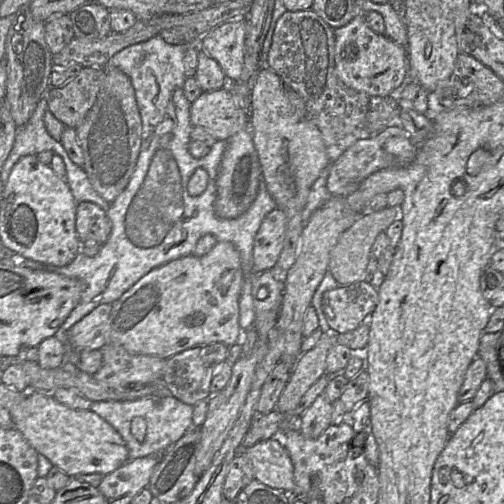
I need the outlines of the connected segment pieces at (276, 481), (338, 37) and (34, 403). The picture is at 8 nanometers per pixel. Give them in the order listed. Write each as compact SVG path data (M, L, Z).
M281 434L258 441L243 454L251 461L256 480L271 488L285 491L291 496L294 494L294 467L281 443Z
M358 14L346 25L334 29L335 70L339 79L349 88L364 92L371 99L396 95L410 79L410 63L406 47L385 35L372 31Z
M29 390L28 392L26 392L24 399L10 410L10 415L12 418L13 427L22 433L22 435L28 441L28 443L39 454L44 455L53 464L53 466L58 467L67 475L69 475L71 478L75 478L75 476L79 474L93 474L93 473L98 473L98 474L102 474L103 476L106 476L111 472L113 472L114 470L121 467L123 464L125 464L128 461L128 449L125 441L123 440L121 435L107 421L102 419L98 414L96 414L93 411L74 410L72 408L69 408L59 403L58 401L55 400L52 393Z

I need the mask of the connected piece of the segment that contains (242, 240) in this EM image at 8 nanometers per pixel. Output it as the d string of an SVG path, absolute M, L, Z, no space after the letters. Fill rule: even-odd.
M157 35L147 41L124 48L109 60L110 66L120 69L130 78L135 90L142 120L142 144L135 170L128 185L110 205L107 215L111 222L112 230L108 240L101 245L99 253L96 256L88 257L80 251L75 259L66 266L57 267L46 264L43 267L44 271L75 278L83 284L80 301L61 326L62 332L67 333L77 322L98 306L112 304L117 301L151 270L173 260L193 255L198 240L206 234L215 236L217 242L230 242L238 250L244 274L239 298L239 324L242 330L247 330L253 326L255 321L252 296L255 275L253 273L252 256L254 239L266 215L276 209L277 205L269 194L262 176L257 196L245 213L234 219L222 219L216 216L214 211L214 203L217 196L216 179L227 142L217 141L211 147L209 154L200 159L194 158L189 152L190 133L193 128L190 120L190 107L192 103L187 100L184 93L184 84L187 77L184 73L183 59L191 45L197 44L183 43L172 45ZM199 167L208 172L208 186L201 195L193 197L188 192L188 182L194 171Z

